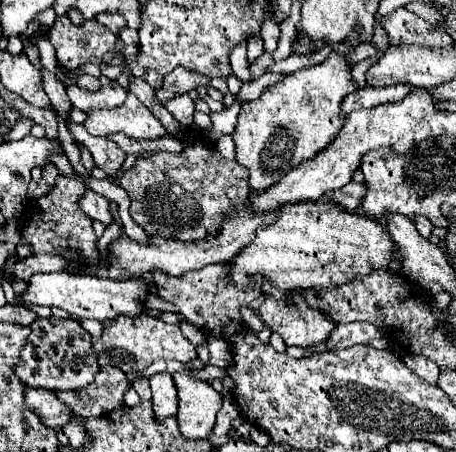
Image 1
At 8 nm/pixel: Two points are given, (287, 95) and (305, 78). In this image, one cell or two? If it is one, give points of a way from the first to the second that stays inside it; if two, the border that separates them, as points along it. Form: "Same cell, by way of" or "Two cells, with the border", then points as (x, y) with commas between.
Same cell, by way of (294, 86)

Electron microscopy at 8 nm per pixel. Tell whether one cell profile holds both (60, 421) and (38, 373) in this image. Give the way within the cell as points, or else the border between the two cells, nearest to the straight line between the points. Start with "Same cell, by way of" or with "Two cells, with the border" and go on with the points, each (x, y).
Two cells, with the border (27, 389), (44, 388), (53, 389), (55, 392), (57, 392)

